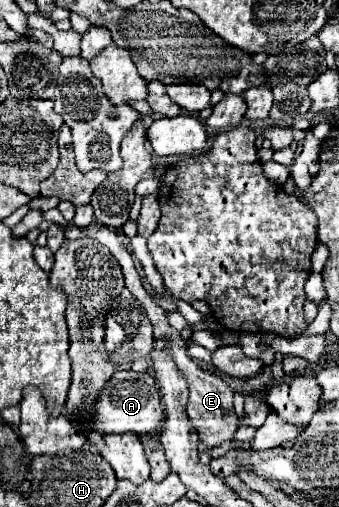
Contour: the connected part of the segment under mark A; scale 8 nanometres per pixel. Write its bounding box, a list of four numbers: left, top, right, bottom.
[90,370,164,434]

